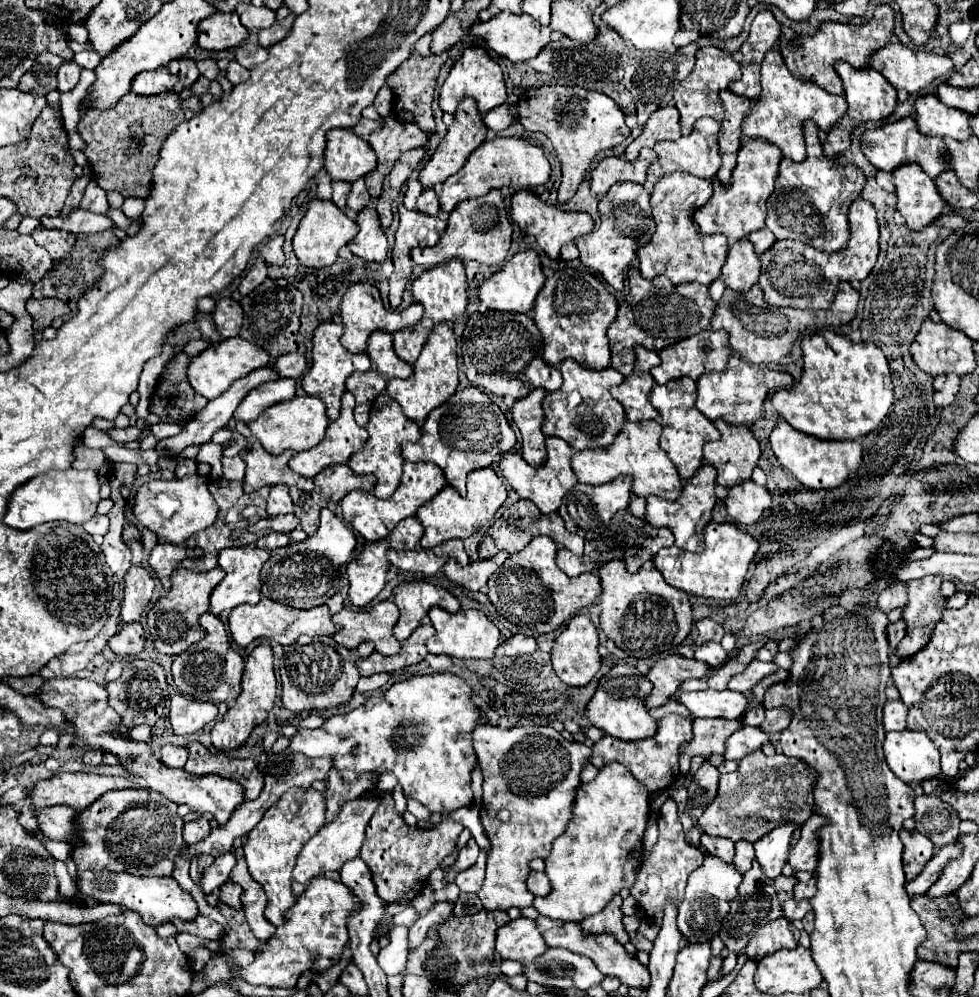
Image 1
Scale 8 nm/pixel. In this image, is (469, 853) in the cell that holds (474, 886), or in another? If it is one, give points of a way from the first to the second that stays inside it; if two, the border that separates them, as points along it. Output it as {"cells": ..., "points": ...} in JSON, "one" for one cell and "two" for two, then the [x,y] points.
{"cells":"two","points":[[454,881],[454,878],[456,877],[456,874],[458,872],[468,869],[469,867],[471,867],[471,865],[474,865],[477,862],[480,850]]}

